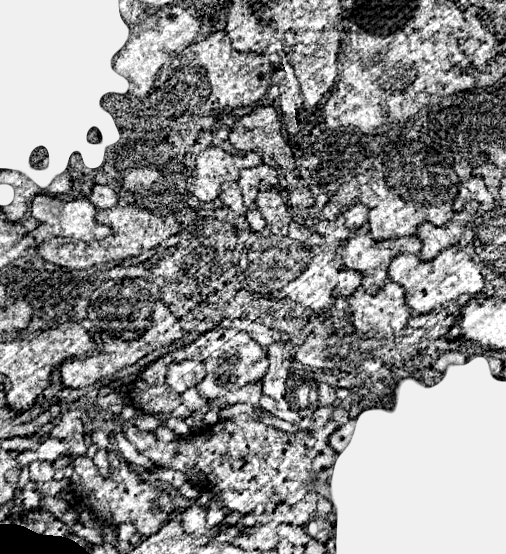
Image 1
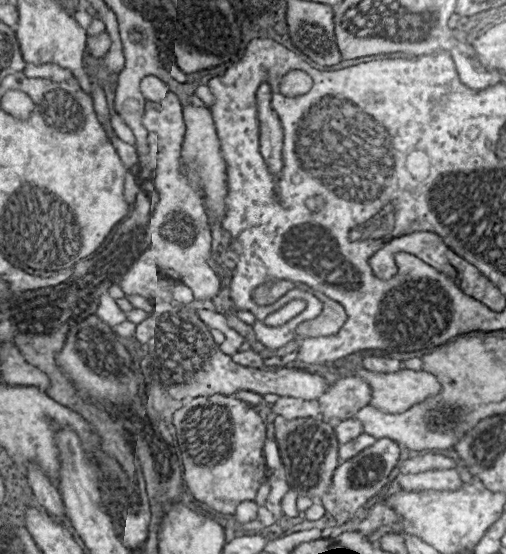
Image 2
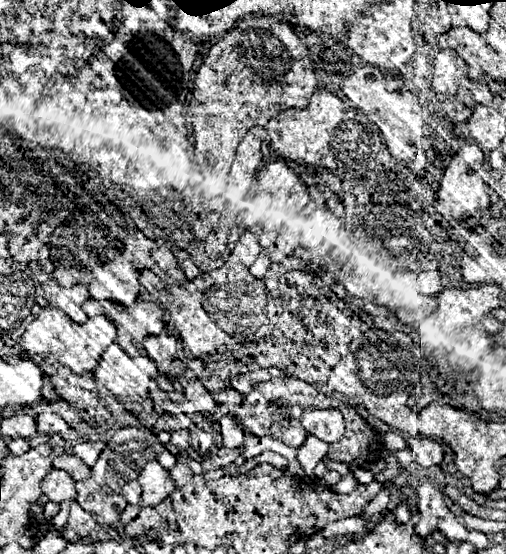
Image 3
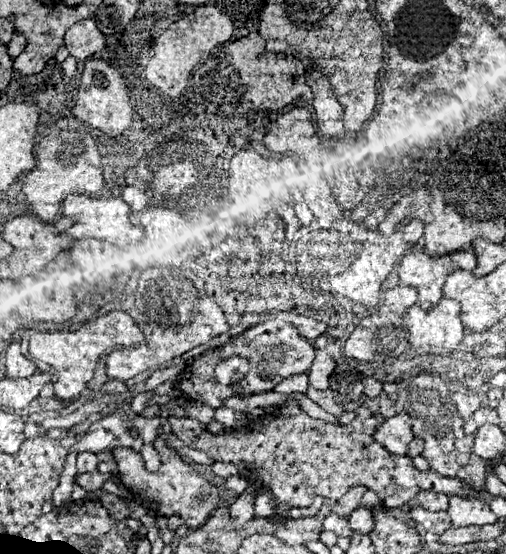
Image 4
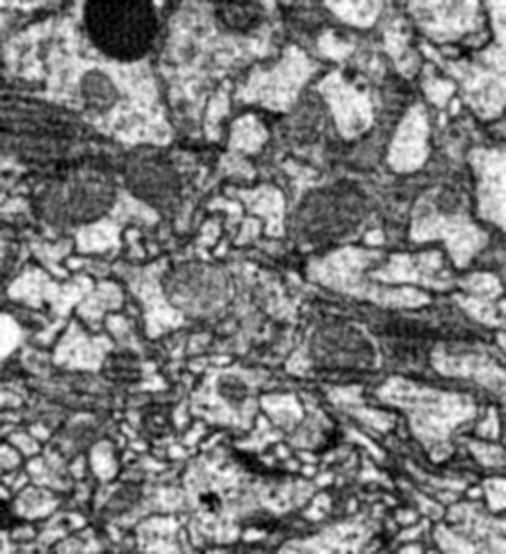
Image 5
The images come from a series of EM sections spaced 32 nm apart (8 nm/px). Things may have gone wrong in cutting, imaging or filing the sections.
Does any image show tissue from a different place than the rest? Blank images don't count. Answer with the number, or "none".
2

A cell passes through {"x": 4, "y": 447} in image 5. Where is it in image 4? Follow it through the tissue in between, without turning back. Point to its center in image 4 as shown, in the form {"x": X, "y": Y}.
{"x": 490, "y": 441}

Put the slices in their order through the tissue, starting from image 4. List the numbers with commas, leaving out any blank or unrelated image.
4, 1, 3, 5

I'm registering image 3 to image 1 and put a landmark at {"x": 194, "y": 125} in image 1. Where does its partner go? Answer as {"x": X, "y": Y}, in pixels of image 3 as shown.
{"x": 344, "y": 185}

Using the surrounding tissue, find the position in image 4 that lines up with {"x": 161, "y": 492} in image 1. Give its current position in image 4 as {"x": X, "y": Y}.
{"x": 207, "y": 484}

